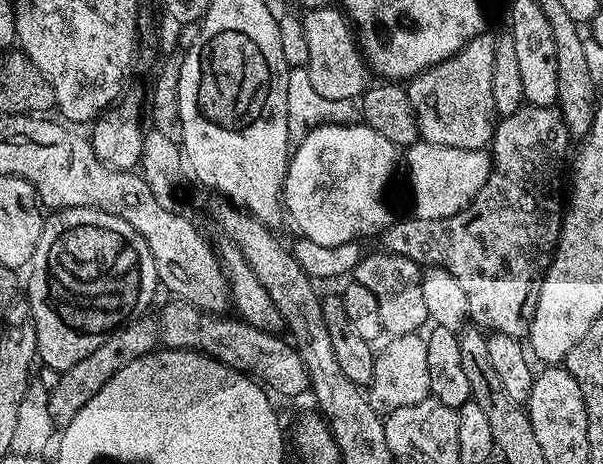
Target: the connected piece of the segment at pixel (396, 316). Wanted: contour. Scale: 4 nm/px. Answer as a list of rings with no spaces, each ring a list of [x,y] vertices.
[[[386,250],[378,251],[368,251],[359,259],[359,265],[353,273],[354,283],[365,286],[376,296],[381,326],[388,337],[419,332],[422,324],[428,323],[425,298],[421,295],[423,272],[420,265],[414,264],[401,254],[393,254]]]

